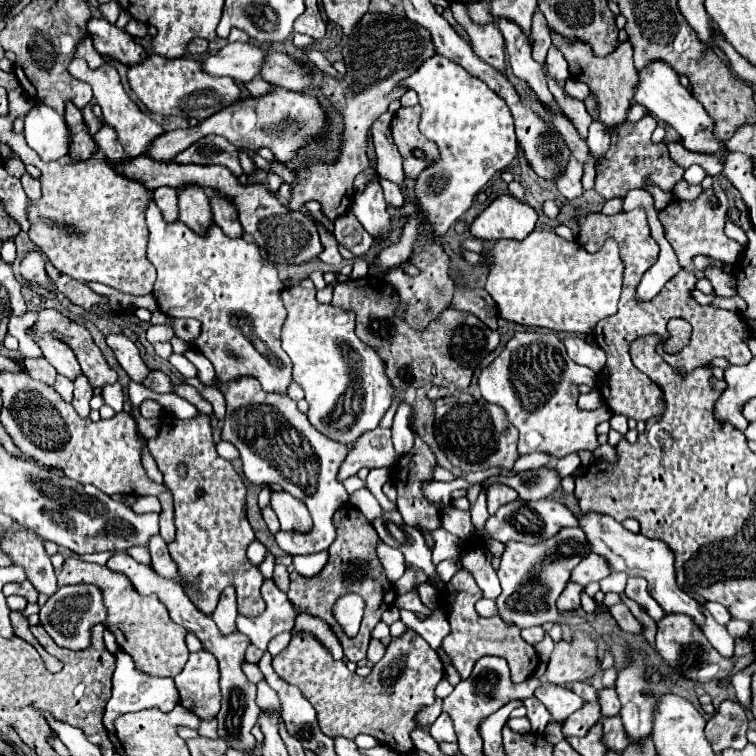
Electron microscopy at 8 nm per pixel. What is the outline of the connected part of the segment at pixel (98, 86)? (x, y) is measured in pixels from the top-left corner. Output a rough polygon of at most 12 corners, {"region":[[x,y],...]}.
{"region":[[68,64],[92,86],[104,120],[130,158],[164,132],[126,94],[114,66]]}

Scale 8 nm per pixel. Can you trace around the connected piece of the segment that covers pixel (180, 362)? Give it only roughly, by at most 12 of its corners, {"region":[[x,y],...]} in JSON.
{"region":[[184,356],[168,360],[184,378],[196,378],[198,370]]}

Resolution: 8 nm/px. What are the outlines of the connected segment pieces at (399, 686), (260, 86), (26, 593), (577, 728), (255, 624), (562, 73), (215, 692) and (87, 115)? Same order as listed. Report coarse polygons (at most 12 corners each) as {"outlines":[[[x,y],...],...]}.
{"outlines":[[[412,628],[366,678],[310,634],[272,660],[330,738],[412,752],[438,654]],[[260,76],[246,84],[252,96],[264,96],[274,86]],[[28,580],[6,584],[4,596],[20,594],[28,602],[38,600],[38,592]],[[598,702],[564,720],[564,736],[584,736],[600,720]],[[264,580],[264,612],[238,614],[238,632],[256,648],[294,628],[296,610]],[[554,46],[548,50],[548,76],[556,82],[570,78],[562,52]],[[190,654],[174,678],[180,704],[210,722],[220,710],[218,662]],[[92,104],[82,110],[88,130],[93,137],[100,129],[101,119],[92,114]]]}

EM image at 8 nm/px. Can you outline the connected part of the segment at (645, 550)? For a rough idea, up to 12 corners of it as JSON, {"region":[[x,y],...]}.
{"region":[[582,514],[608,566],[648,580],[666,614],[704,630],[702,606],[676,584],[672,550],[614,518]]}

